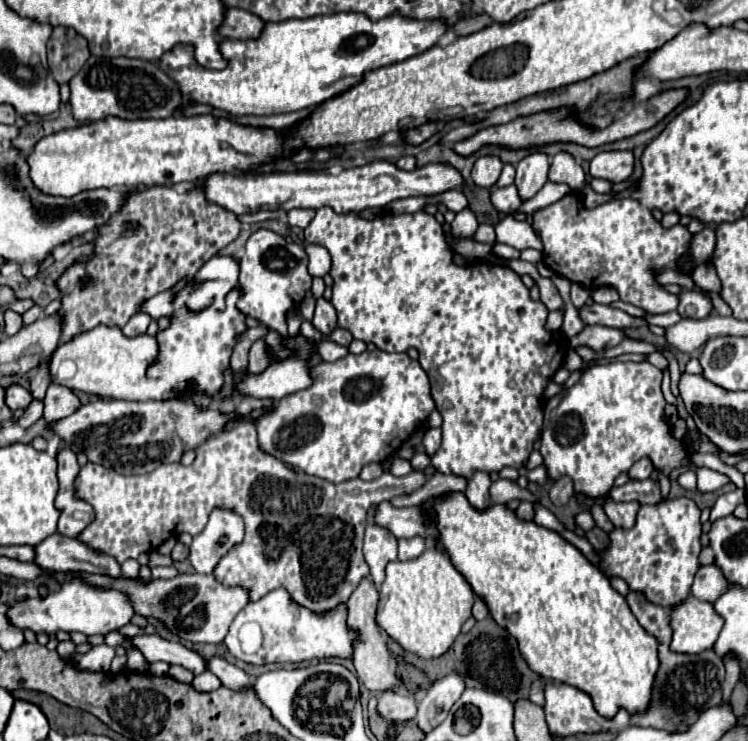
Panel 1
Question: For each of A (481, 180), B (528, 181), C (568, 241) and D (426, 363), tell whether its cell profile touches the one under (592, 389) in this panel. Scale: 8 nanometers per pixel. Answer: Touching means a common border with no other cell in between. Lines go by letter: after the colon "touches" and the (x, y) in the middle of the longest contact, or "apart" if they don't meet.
A: apart
B: apart
C: apart
D: touches (543, 419)

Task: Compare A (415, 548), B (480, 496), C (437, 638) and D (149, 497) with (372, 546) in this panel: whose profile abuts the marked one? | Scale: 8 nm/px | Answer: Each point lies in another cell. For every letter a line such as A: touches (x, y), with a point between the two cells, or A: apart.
A: touches (397, 548)
B: apart
C: touches (385, 572)
D: touches (362, 549)

